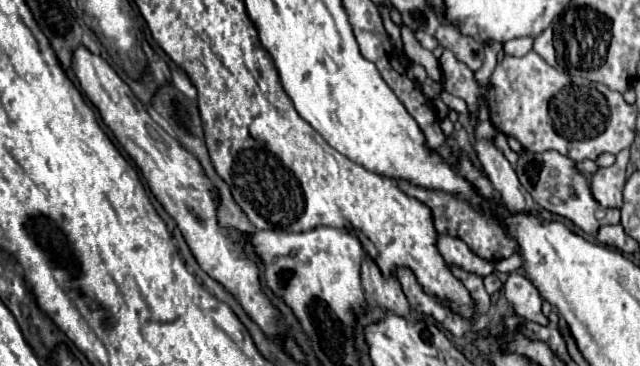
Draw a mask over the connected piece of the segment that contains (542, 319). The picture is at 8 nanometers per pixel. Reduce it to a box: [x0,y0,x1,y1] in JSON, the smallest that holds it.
[505,272,549,326]

